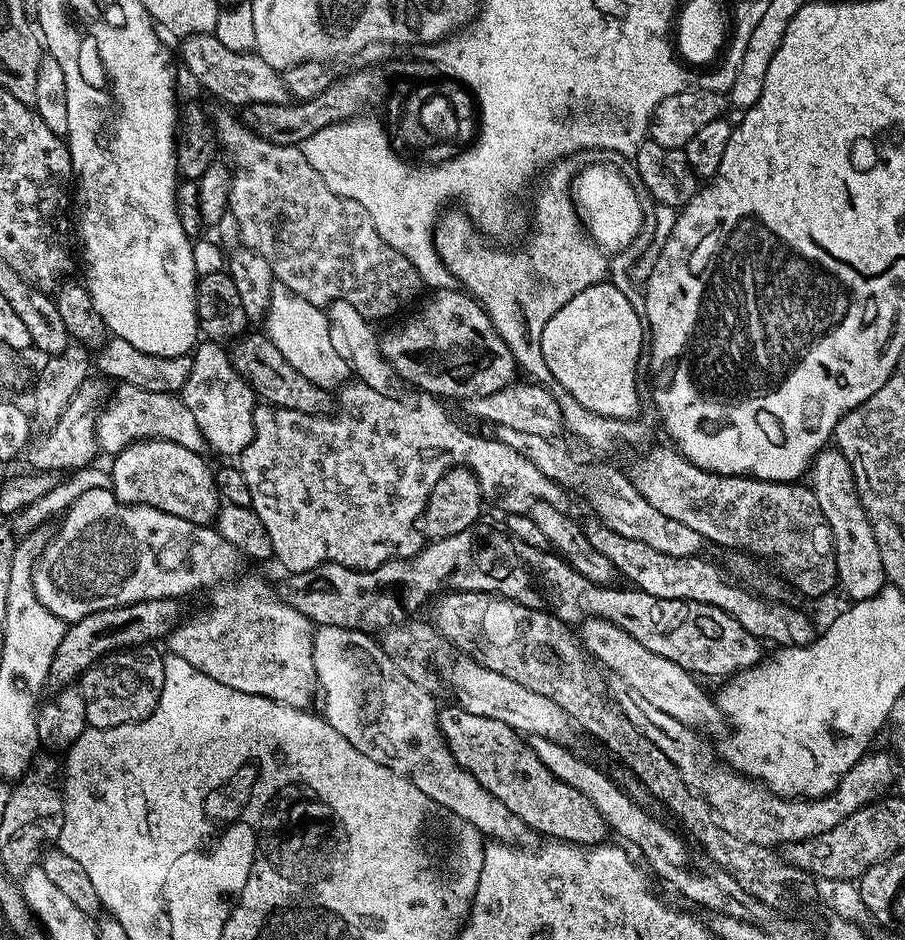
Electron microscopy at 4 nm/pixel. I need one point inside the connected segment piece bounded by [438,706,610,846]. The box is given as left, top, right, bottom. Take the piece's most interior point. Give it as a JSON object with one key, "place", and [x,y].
{"place":[499,758]}

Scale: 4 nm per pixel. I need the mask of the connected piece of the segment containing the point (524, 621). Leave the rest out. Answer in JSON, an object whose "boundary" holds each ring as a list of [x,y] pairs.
{"boundary":[[[446,592],[431,605],[431,608],[431,623],[443,639],[445,636],[460,651],[457,653],[463,654],[469,660],[477,660],[482,666],[498,674],[506,674],[506,678],[526,686],[526,690],[535,690],[538,694],[550,698],[550,702],[562,706],[562,710],[566,710],[566,714],[581,733],[589,732],[598,743],[605,744],[640,779],[641,786],[650,795],[661,800],[680,819],[681,826],[704,847],[705,854],[712,859],[709,861],[715,867],[726,870],[726,874],[730,874],[730,878],[734,878],[734,882],[738,882],[738,886],[742,886],[746,894],[758,898],[758,902],[762,902],[768,909],[776,910],[780,904],[780,871],[786,868],[783,855],[771,848],[742,842],[740,838],[734,838],[734,834],[726,834],[726,830],[718,826],[716,815],[712,813],[708,803],[682,782],[682,776],[678,774],[670,758],[666,758],[662,749],[654,746],[654,742],[650,742],[637,725],[635,728],[628,721],[627,714],[608,697],[608,692],[600,681],[601,669],[584,651],[577,633],[569,625],[562,623],[551,612],[522,606],[504,596],[495,596],[492,592]]]}

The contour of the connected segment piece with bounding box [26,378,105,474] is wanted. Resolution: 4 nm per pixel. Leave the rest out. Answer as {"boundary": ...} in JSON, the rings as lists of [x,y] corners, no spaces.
{"boundary":[[[95,379],[85,380],[84,385],[71,398],[69,405],[62,411],[62,416],[58,418],[58,422],[54,423],[53,428],[28,444],[26,456],[28,454],[27,467],[29,469],[37,473],[64,474],[69,470],[87,468],[95,461],[92,459],[100,452],[96,441],[96,413],[105,399],[104,388],[99,384],[101,381]]]}

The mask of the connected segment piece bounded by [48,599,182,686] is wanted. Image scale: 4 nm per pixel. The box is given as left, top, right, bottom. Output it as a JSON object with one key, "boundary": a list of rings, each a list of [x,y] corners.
{"boundary":[[[179,599],[147,600],[137,604],[127,604],[121,608],[98,610],[98,614],[86,614],[86,618],[71,621],[54,654],[48,680],[52,682],[57,680],[57,685],[60,686],[71,685],[79,681],[80,675],[89,666],[96,664],[110,652],[117,652],[120,648],[134,648],[137,644],[163,641],[168,633],[181,623],[180,604]]]}

